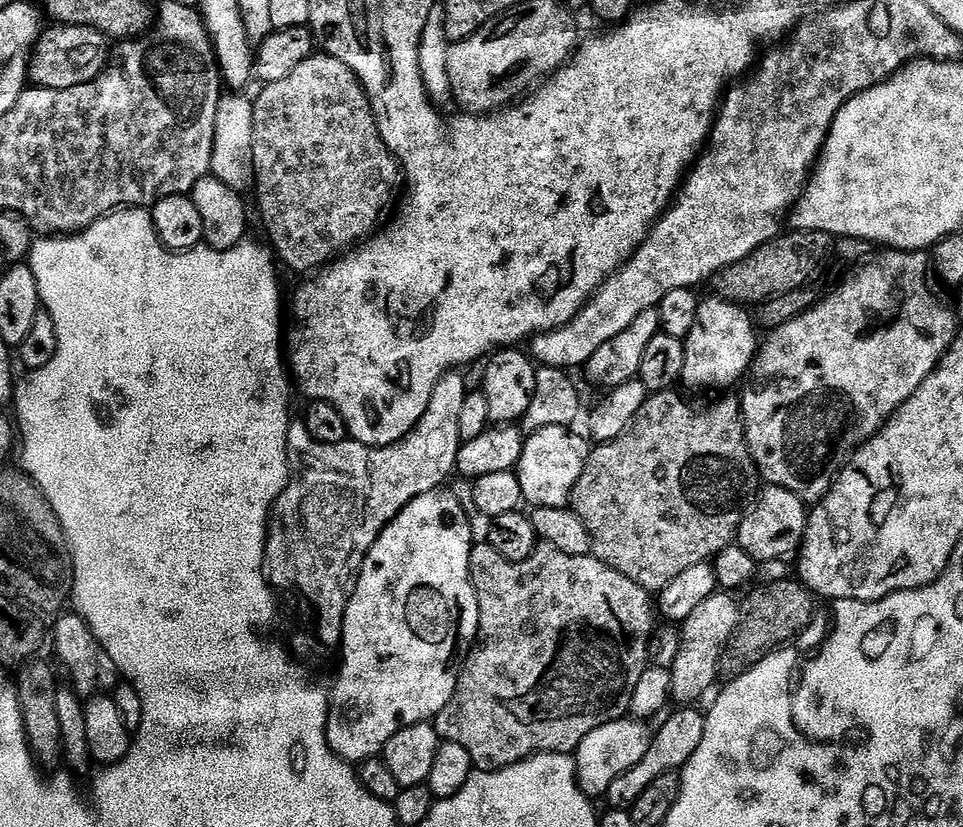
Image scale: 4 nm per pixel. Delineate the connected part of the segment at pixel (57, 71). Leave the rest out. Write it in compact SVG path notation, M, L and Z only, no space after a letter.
M57 23L52 27L54 28L45 27L31 45L26 60L28 80L38 88L66 90L70 86L82 86L86 81L99 76L106 63L106 36L86 25Z

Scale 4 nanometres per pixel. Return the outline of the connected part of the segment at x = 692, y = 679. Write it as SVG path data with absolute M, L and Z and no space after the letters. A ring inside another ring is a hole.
M728 594L712 595L695 607L694 612L683 620L679 629L680 649L670 669L672 676L671 699L677 700L677 705L692 706L712 688L712 683L718 680L720 656L724 645L735 634L740 621L740 604L731 600Z

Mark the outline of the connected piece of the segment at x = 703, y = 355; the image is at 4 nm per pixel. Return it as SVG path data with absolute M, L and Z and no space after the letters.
M727 298L715 299L701 301L694 326L690 326L690 334L684 340L684 365L679 379L688 388L728 388L731 384L739 385L742 377L751 369L758 351L758 336L756 340L752 322L744 313L747 311L739 303Z

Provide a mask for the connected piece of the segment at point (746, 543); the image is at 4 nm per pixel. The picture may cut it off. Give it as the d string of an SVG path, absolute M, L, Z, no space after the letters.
M768 484L751 501L750 507L740 517L736 527L734 540L739 545L741 553L760 564L768 564L771 560L780 560L792 551L797 551L808 525L806 507L797 493L779 488L777 484Z

